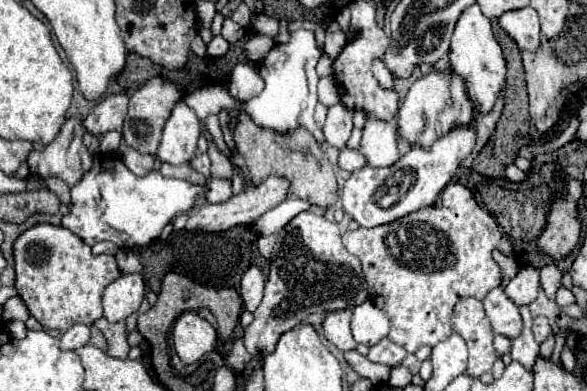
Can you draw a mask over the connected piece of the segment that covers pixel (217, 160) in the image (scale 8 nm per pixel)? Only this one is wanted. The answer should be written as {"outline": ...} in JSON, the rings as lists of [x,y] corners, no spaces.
{"outline":[[[201,122],[201,130],[203,130],[203,136],[207,138],[207,144],[209,144],[207,154],[211,158],[211,174],[215,178],[231,178],[233,176],[233,164],[231,164],[231,160],[215,146],[215,142],[213,142],[213,138],[211,138],[205,122]]]}

